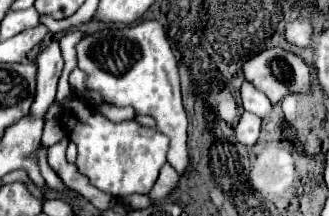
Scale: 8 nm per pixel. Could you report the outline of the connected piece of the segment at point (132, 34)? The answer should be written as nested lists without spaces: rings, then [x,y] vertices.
[[[140,21],[128,27],[108,25],[102,31],[82,37],[76,45],[78,67],[88,75],[88,89],[100,91],[106,103],[118,107],[134,107],[138,115],[152,115],[156,127],[170,137],[168,163],[182,175],[188,167],[186,129],[188,117],[182,107],[178,63],[158,21]]]

